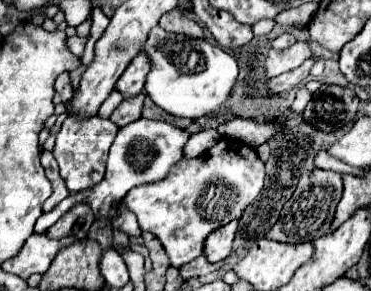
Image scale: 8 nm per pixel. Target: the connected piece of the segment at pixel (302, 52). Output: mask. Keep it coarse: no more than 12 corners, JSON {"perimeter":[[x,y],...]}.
{"perimeter":[[307,42],[269,50],[265,76],[275,78],[295,70],[307,58]]}

